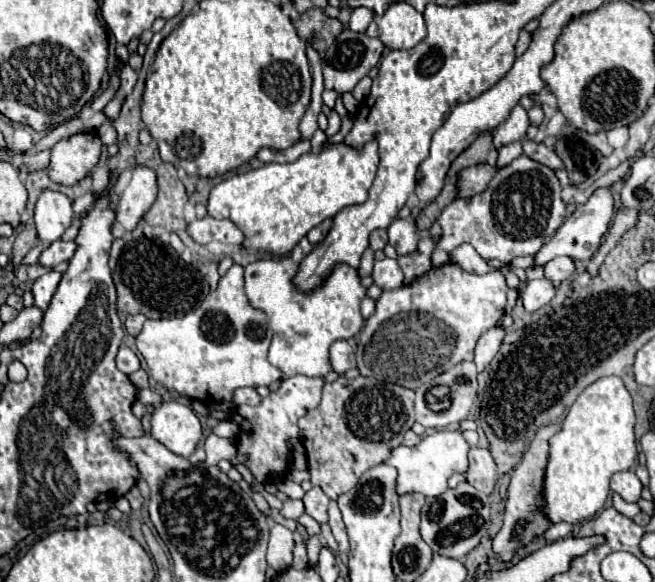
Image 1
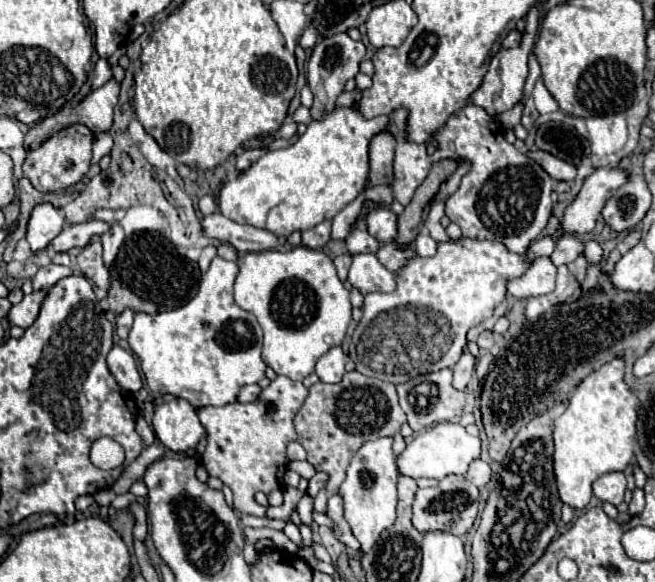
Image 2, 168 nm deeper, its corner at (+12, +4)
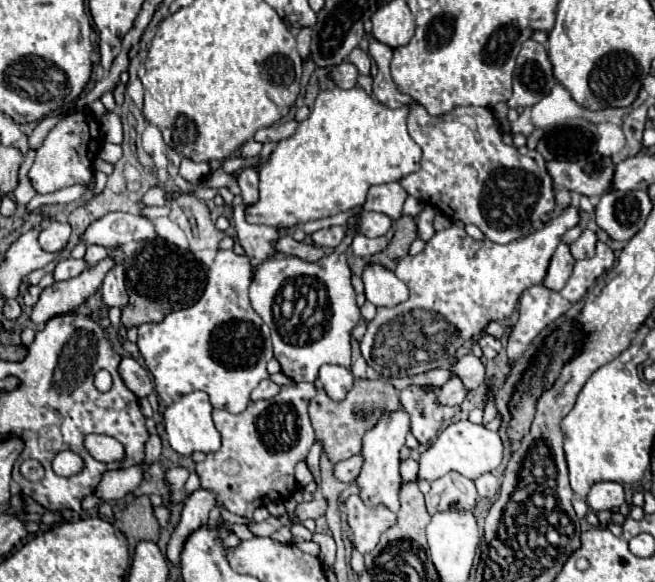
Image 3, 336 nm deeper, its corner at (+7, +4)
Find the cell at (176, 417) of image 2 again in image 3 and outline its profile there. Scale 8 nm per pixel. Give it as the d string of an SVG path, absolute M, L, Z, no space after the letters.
M203 391L183 395L177 403L173 403L165 409L163 423L165 423L165 431L167 431L167 441L177 453L191 455L195 451L203 451L203 453L217 451L217 447L221 445L221 435L217 433L217 429L213 425L211 409L213 407L209 403L209 397Z

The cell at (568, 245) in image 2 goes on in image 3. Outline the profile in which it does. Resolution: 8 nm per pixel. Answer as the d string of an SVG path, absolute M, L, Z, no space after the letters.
M585 229L581 233L581 237L571 243L571 255L575 261L581 261L581 259L587 259L587 257L593 257L595 255L595 243L597 243L597 235L589 229Z

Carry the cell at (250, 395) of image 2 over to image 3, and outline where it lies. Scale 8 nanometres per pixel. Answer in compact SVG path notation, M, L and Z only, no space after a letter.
M263 379L251 393L251 401L259 401L259 399L271 399L273 395L277 395L279 387L271 381L271 379Z

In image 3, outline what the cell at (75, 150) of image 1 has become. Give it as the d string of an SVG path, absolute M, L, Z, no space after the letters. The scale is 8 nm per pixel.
M73 113L59 121L43 145L37 149L35 161L29 169L29 179L37 193L53 193L71 185L87 185L93 181L93 161L101 147L101 129L95 117L87 113Z

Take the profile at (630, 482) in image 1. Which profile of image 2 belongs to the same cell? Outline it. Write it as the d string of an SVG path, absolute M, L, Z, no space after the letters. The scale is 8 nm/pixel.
M606 473L592 485L594 497L600 501L608 501L612 505L622 503L626 491L626 477L624 473Z

